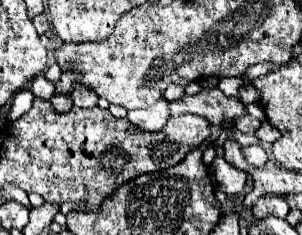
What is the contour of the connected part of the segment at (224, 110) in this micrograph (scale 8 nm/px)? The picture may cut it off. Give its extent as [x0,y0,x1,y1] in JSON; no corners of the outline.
[170,87,244,125]

